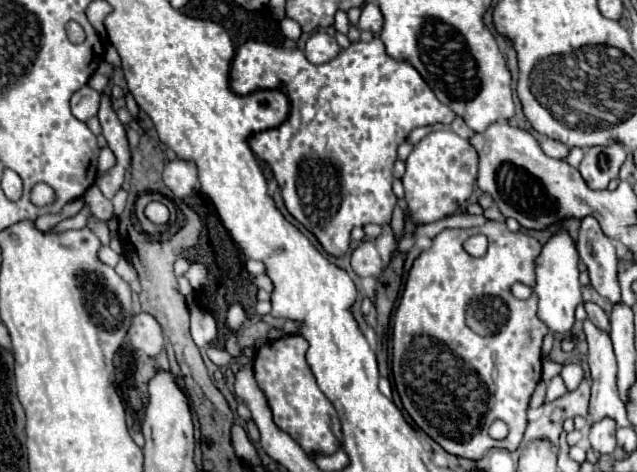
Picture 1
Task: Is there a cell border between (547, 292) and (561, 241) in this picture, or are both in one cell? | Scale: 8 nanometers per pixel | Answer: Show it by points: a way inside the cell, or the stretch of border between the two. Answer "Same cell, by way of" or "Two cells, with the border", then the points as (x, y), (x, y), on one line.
Same cell, by way of (550, 290)

